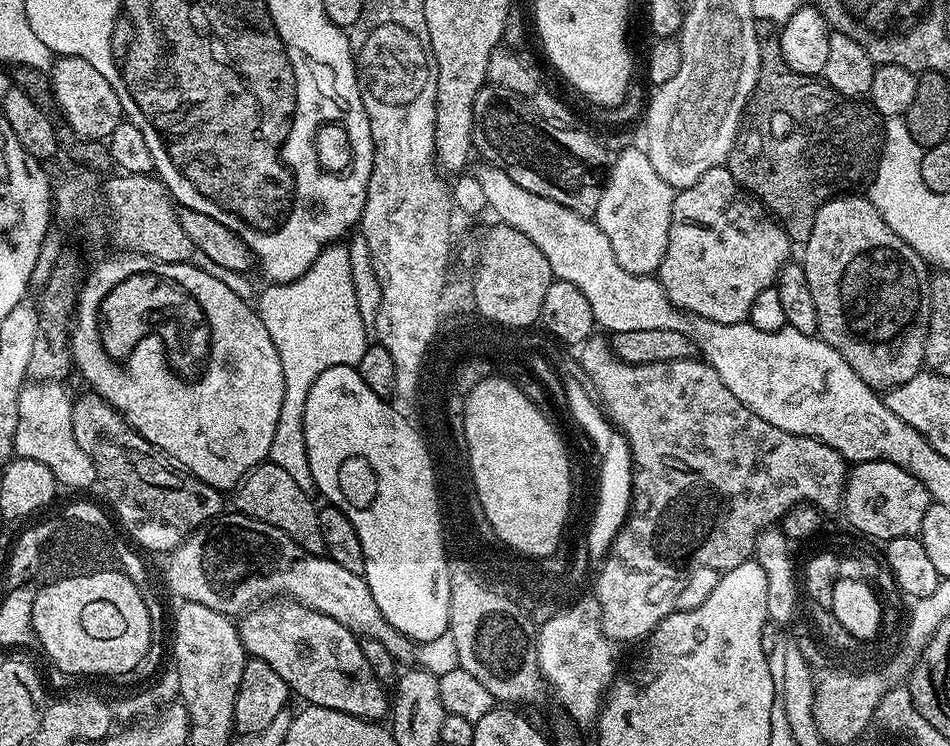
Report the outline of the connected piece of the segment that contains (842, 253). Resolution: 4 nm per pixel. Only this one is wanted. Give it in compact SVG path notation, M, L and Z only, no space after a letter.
M852 194L837 195L821 205L814 218L814 230L810 230L810 238L802 248L802 252L804 252L802 263L806 270L806 282L810 286L810 295L814 297L814 310L818 310L816 331L819 339L826 341L834 350L838 350L838 354L842 354L842 358L846 358L846 362L850 362L854 374L858 374L858 378L862 378L862 382L866 382L877 390L887 390L902 382L910 382L910 378L917 376L925 367L924 340L928 336L928 319L932 313L930 268L905 240L898 238L898 234L894 234L894 230L890 230L890 226L886 226L886 222L880 217L878 210L872 205L872 201L868 199L867 195L848 195Z

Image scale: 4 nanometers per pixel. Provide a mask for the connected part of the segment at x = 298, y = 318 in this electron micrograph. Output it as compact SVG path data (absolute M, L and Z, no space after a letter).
M333 242L320 251L318 258L296 280L285 284L275 282L260 296L258 311L262 326L266 326L266 334L270 334L270 342L274 342L274 350L278 350L278 362L282 362L282 411L278 414L278 426L274 426L274 442L268 451L271 463L282 466L290 478L294 478L303 492L316 492L314 474L310 474L310 458L306 458L306 438L304 437L304 411L306 410L306 394L310 394L310 386L330 366L350 364L359 365L362 354L366 354L370 343L370 330L362 322L362 314L358 310L358 294L354 290L352 271L350 270L350 254L348 244Z

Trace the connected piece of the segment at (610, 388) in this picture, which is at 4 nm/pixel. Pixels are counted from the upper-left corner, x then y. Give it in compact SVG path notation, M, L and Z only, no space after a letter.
M593 334L579 345L578 361L582 370L590 376L590 381L595 388L595 395L598 397L607 419L623 433L628 443L628 449L632 455L632 502L628 519L624 521L620 533L612 540L612 545L608 548L611 560L608 560L604 575L600 577L598 593L599 597L603 597L602 602L605 607L607 639L613 642L619 642L619 640L643 641L648 633L657 628L676 608L678 590L684 585L684 577L693 568L710 566L727 570L753 559L756 537L765 528L773 527L777 522L783 520L784 515L799 504L812 504L825 514L839 513L844 502L844 483L848 481L850 464L842 454L838 454L838 450L818 442L814 437L799 436L790 434L786 430L780 430L778 426L772 426L770 422L766 422L758 414L754 414L746 406L742 406L742 402L738 402L738 398L734 398L734 394L730 394L730 390L726 390L726 382L722 382L719 374L704 363L703 359L627 364L616 357L611 343L603 335L600 335L601 337L599 335Z

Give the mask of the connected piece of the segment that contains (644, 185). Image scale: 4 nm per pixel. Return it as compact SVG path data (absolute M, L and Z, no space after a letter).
M643 147L628 148L613 159L606 176L604 193L598 202L594 219L610 238L610 250L618 258L618 266L631 276L650 276L660 271L660 263L666 254L670 238L670 218L676 192L650 166L650 158Z

